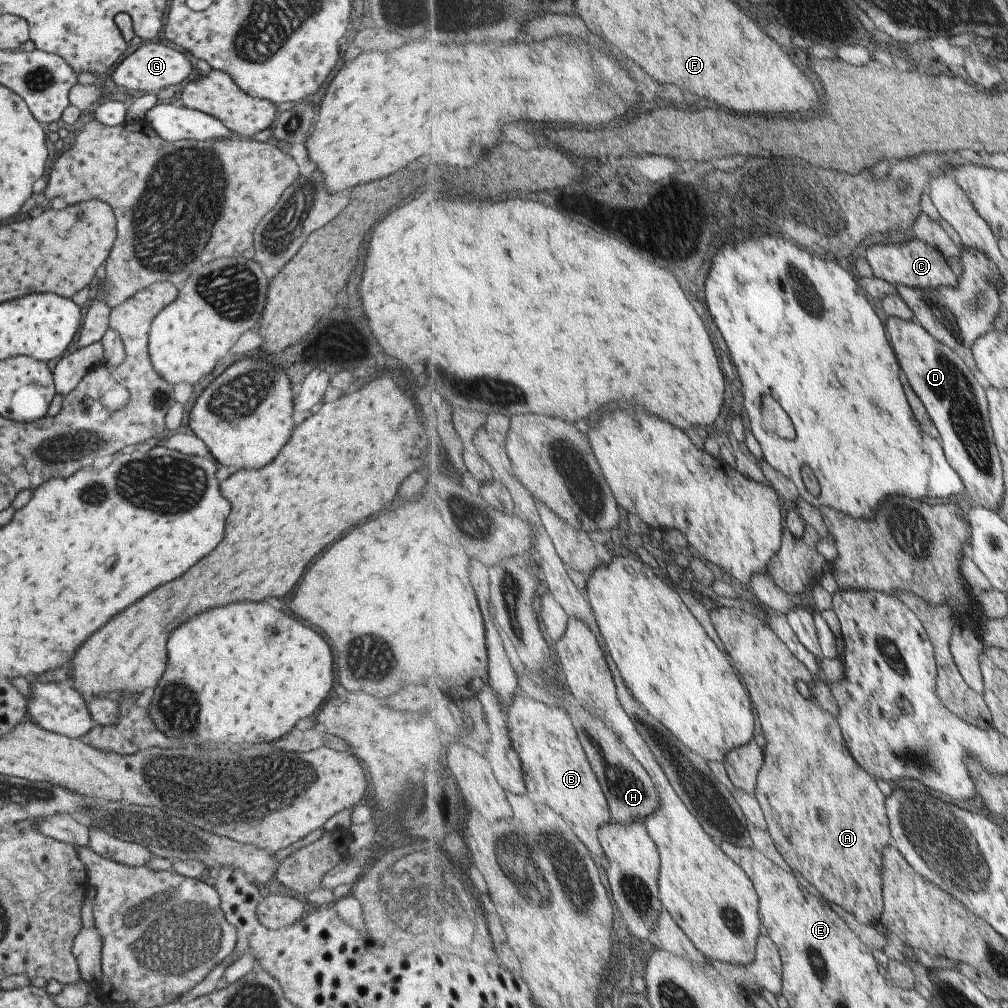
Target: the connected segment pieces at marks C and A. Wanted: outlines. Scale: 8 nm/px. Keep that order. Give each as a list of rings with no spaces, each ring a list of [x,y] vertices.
[[[919,238],[901,242],[900,244],[875,244],[869,248],[869,264],[875,270],[875,276],[889,280],[891,285],[904,285],[921,289],[935,289],[945,286],[957,288],[958,278],[953,274],[947,258],[932,247],[931,243]]]
[[[721,606],[719,609],[709,612],[709,616],[718,637],[725,648],[727,648],[727,652],[731,654],[731,660],[734,661],[735,668],[739,670],[739,676],[743,678],[744,684],[747,684],[747,690],[751,692],[755,710],[759,714],[760,733],[763,735],[765,745],[762,748],[763,764],[761,764],[761,770],[757,774],[757,790],[755,790],[755,796],[759,800],[763,814],[765,814],[768,831],[775,842],[776,848],[781,852],[783,858],[789,862],[789,866],[795,872],[799,872],[801,876],[805,876],[827,900],[831,900],[831,903],[839,905],[839,907],[843,908],[852,916],[857,916],[855,919],[858,922],[867,926],[878,927],[882,921],[883,908],[885,908],[885,898],[883,898],[884,853],[886,852],[885,848],[889,844],[893,844],[891,840],[894,841],[892,838],[892,829],[889,828],[889,818],[887,818],[888,813],[885,806],[888,798],[885,798],[885,794],[881,792],[881,788],[879,788],[879,784],[875,780],[876,778],[871,776],[866,769],[859,766],[853,754],[851,754],[851,750],[847,748],[846,738],[843,736],[843,730],[839,726],[837,717],[835,718],[833,714],[829,714],[827,710],[823,710],[817,701],[807,700],[797,689],[795,682],[799,678],[805,680],[805,682],[809,682],[809,684],[815,682],[817,678],[813,678],[811,670],[791,654],[791,650],[787,648],[787,644],[773,630],[770,630],[765,622],[761,622],[755,616],[746,614],[743,610]]]

